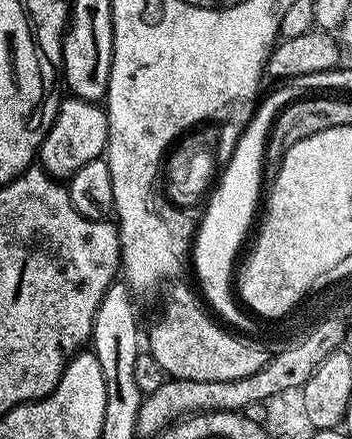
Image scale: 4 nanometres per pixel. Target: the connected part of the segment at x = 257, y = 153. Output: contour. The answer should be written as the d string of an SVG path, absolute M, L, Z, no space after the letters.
M286 84L283 90L278 90L275 94L270 94L262 102L262 107L254 114L254 119L245 123L238 139L238 145L234 148L234 153L230 155L230 162L221 171L222 183L213 187L206 203L206 209L200 218L200 225L196 231L196 237L192 243L192 266L198 269L198 278L202 281L201 293L205 301L211 307L215 306L217 313L234 314L234 307L239 303L236 301L236 290L230 287L230 281L235 281L236 266L234 270L234 261L238 258L238 249L242 246L242 241L246 238L246 233L250 230L250 221L254 218L254 209L258 206L258 193L264 190L264 155L266 152L266 140L273 127L275 118L283 108L290 105L291 102L297 102L303 97L303 90L293 84Z

